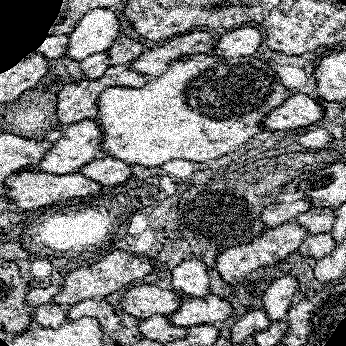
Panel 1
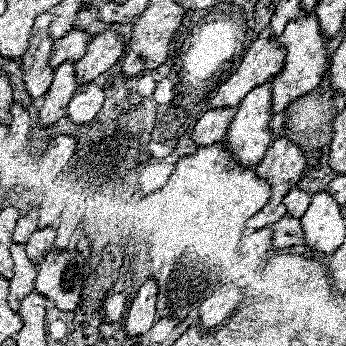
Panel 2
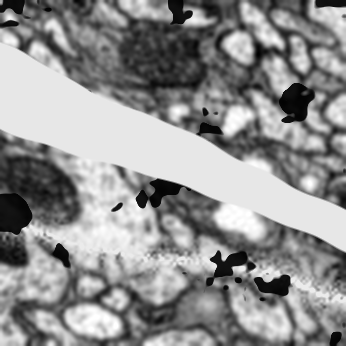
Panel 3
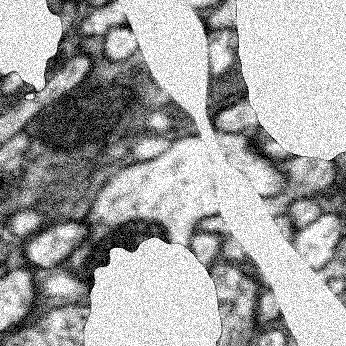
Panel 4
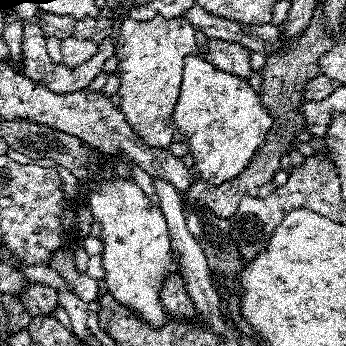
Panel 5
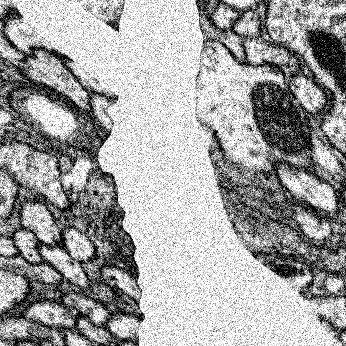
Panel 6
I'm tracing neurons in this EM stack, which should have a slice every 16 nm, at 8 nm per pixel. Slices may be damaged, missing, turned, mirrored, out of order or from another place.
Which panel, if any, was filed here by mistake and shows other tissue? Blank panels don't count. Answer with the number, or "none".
5

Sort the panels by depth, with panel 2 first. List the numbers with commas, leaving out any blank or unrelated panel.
2, 1, 4, 6, 3

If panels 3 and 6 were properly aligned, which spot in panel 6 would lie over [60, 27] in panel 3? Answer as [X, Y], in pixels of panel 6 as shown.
[308, 233]

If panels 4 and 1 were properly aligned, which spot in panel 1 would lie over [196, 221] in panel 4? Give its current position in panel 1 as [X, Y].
[142, 88]

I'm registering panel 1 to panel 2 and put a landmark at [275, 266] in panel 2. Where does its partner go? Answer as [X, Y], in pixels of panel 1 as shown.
[160, 33]

